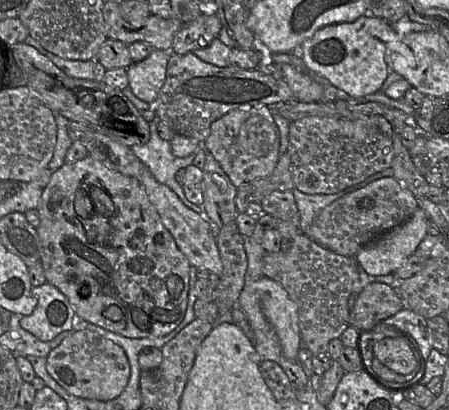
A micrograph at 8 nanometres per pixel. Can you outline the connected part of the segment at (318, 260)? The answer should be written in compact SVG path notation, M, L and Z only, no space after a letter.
M304 234L290 241L289 248L265 254L263 276L278 282L297 304L302 345L312 355L327 354L330 341L350 326L353 300L364 288L355 257L338 255Z

